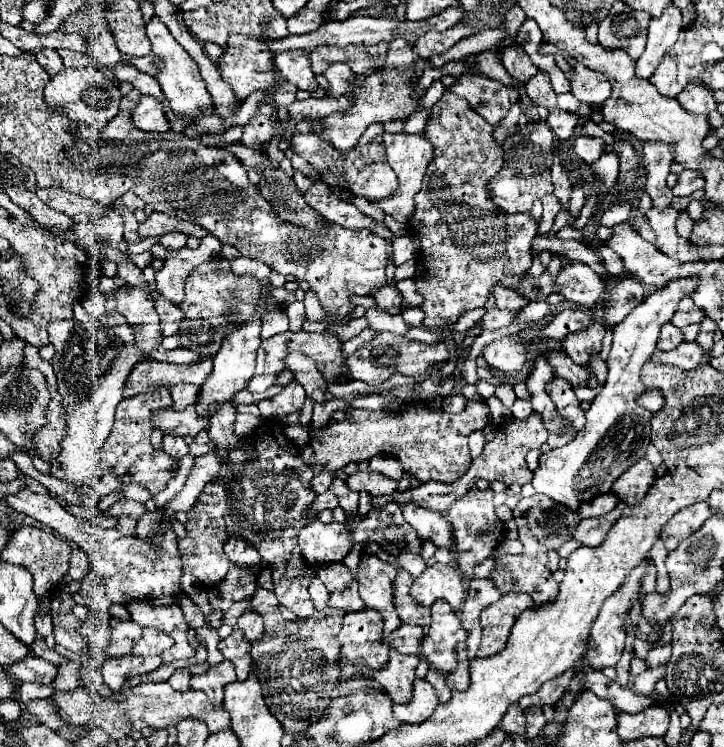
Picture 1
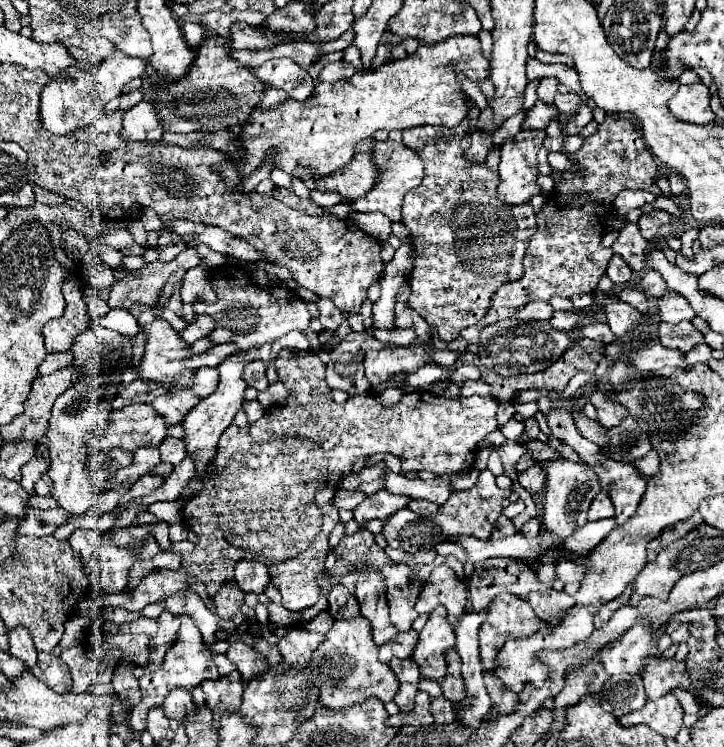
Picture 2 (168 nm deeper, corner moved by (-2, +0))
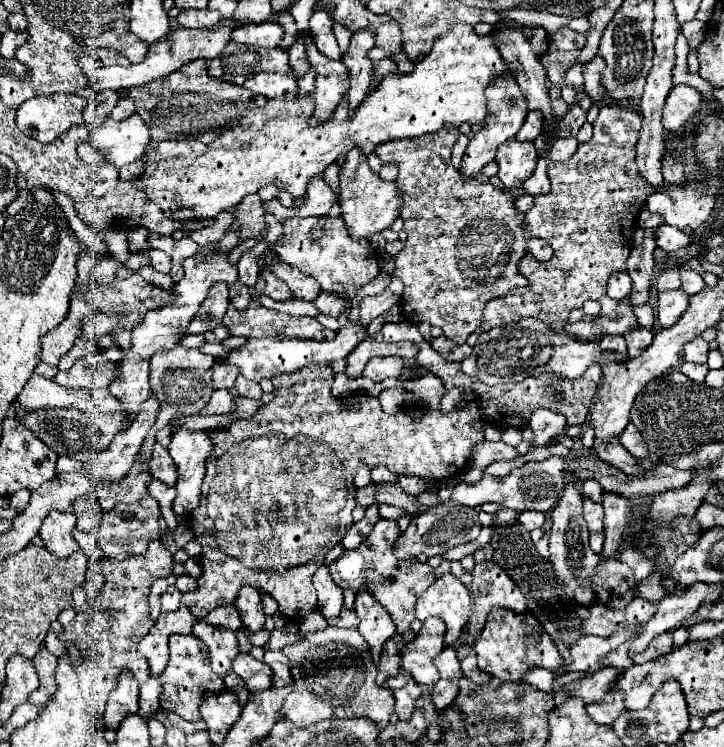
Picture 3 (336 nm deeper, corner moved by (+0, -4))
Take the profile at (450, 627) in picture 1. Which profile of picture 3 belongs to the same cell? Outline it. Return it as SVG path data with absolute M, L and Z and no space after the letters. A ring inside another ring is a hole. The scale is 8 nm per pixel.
M433 616L427 618L415 638L401 648L401 668L409 672L421 686L433 686L439 678L437 668L433 666L433 658L445 648L443 634L445 624L441 618Z

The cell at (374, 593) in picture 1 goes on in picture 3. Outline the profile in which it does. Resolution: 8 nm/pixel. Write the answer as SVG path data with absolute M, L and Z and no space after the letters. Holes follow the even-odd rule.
M367 590L357 594L355 614L359 618L359 632L367 640L371 656L377 662L383 644L397 632L393 620L389 618L389 612L381 604L377 604L373 594L369 594Z

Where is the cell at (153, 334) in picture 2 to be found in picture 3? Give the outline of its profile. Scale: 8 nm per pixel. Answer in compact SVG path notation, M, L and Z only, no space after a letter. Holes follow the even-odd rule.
M175 346L173 350L159 352L159 354L155 354L155 358L151 358L149 384L151 384L153 394L161 400L161 410L159 410L157 424L153 426L149 436L155 436L157 430L167 426L175 414L191 416L191 414L201 412L207 406L207 402L213 394L213 386L211 386L211 380L203 380L203 376L209 374L209 370L213 368L215 362L217 362L217 358L207 356L197 348L183 348L183 346Z

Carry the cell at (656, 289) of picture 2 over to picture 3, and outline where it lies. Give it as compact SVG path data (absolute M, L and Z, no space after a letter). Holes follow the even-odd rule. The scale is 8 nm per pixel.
M667 268L665 272L661 272L655 280L655 288L659 292L663 290L675 290L675 288L681 288L681 278L679 278L679 272L673 270L673 268Z

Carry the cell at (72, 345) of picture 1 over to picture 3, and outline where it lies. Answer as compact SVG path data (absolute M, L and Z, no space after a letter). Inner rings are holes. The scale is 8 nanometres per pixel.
M51 512L45 522L41 524L39 536L45 542L45 548L57 556L57 558L69 558L73 552L79 550L77 542L71 536L71 530L75 528L75 516L73 512Z

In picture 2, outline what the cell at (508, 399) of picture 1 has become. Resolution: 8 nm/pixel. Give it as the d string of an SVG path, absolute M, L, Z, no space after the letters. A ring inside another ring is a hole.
M505 400L505 402L499 402L499 410L497 410L497 422L499 422L499 428L509 420L513 418L515 414L515 404L511 400Z

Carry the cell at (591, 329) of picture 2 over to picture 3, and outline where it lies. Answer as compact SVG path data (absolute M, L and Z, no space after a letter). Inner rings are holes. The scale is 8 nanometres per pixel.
M605 336L605 350L613 350L623 358L627 358L627 346L623 336Z

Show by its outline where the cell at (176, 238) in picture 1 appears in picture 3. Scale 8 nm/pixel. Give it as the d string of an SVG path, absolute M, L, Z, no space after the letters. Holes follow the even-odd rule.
M151 250L151 266L163 274L169 274L171 270L171 258L161 250Z

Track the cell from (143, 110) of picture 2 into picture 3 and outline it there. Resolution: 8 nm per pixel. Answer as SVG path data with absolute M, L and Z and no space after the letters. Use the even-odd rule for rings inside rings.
M133 114L123 122L115 122L111 118L105 120L89 134L89 142L107 162L121 168L139 160L151 138L147 124L139 114Z

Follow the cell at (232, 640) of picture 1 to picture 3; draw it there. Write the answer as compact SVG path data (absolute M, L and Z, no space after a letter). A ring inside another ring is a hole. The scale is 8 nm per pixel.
M239 654L233 662L233 672L245 680L245 686L251 694L271 688L273 670L265 662L255 660L251 654Z

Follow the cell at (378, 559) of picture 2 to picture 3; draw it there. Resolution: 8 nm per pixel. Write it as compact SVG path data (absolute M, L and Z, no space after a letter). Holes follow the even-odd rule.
M377 522L375 528L371 530L369 538L365 542L361 542L359 548L343 552L329 566L329 572L331 572L333 582L341 588L347 588L347 584L349 584L349 590L353 590L353 592L361 592L363 588L373 592L377 602L389 610L389 614L397 626L397 632L405 632L405 630L409 630L407 624L411 624L415 620L415 602L435 582L435 572L429 564L421 564L415 558L401 560L393 554L399 534L401 534L401 530L399 530L397 522Z

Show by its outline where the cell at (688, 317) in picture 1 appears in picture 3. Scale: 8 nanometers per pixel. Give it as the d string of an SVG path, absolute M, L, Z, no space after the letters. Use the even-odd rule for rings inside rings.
M669 290L659 294L657 302L657 318L663 328L671 328L677 324L681 314L687 310L689 294L683 290Z

